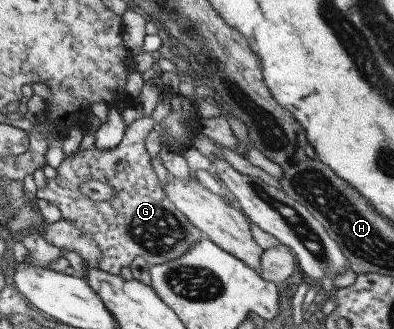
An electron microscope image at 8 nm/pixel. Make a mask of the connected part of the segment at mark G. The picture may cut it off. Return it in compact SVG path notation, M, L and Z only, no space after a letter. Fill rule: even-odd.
M179 94L173 95L169 104L157 104L156 109L153 111L150 117L140 115L135 120L131 121L126 126L122 140L115 146L111 147L107 151L103 149L95 149L92 146L89 149L77 149L72 155L63 158L61 163L56 169L56 176L51 179L45 178L45 187L43 189L37 189L35 198L44 202L49 201L57 207L60 213L61 219L73 223L75 229L79 229L79 233L87 233L89 237L93 237L93 241L97 243L99 247L99 260L97 260L97 267L105 273L111 273L111 275L118 275L119 269L123 267L129 267L129 263L135 259L135 257L142 257L147 261L149 266L159 265L159 263L167 263L171 259L177 259L179 255L183 255L189 247L193 247L199 239L201 239L201 232L187 220L187 218L179 211L175 209L175 206L169 201L169 198L165 196L163 192L163 186L159 179L155 176L151 164L149 163L149 155L144 148L144 139L148 131L155 124L159 124L163 120L163 116L171 110L191 110L193 114L199 116L198 107L194 101L182 97ZM90 179L97 179L103 183L105 187L112 187L114 193L109 195L109 199L93 200L80 193L78 185L85 183Z

